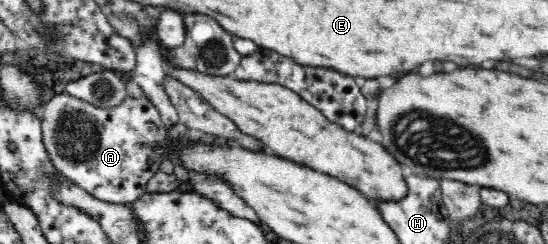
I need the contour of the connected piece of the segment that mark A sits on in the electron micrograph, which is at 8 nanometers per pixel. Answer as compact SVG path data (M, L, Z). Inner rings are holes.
M61 93L39 112L42 142L54 169L100 201L132 203L146 193L146 181L166 159L168 127L146 97L127 98L116 107L96 107Z

